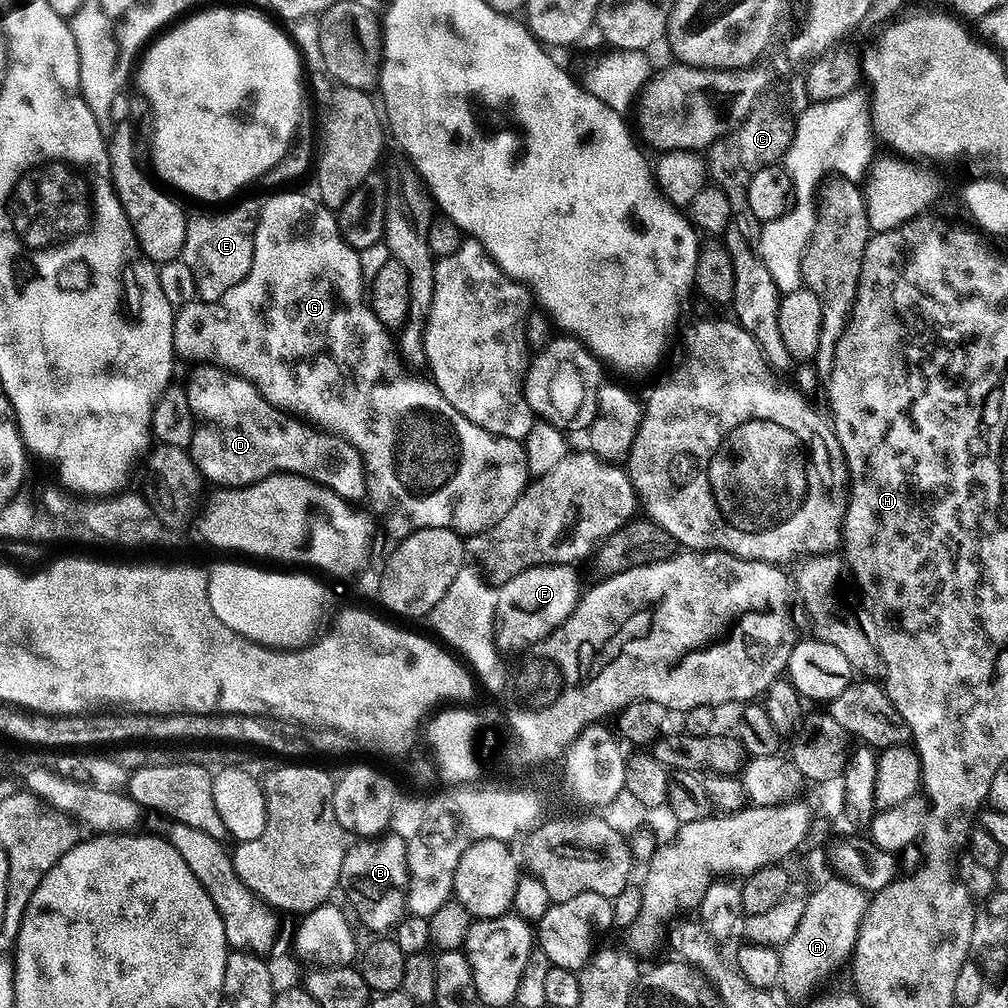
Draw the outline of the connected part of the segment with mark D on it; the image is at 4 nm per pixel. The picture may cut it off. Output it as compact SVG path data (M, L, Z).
M206 364L191 370L193 372L188 376L186 387L192 417L196 419L196 429L190 451L197 470L209 485L220 484L221 489L244 488L262 478L273 476L276 472L293 472L334 490L334 494L349 502L365 499L368 477L364 475L364 460L358 450L354 450L354 446L334 434L323 432L320 428L280 411L266 402L266 398L262 398L260 391L246 382L246 378L235 376L225 368Z

